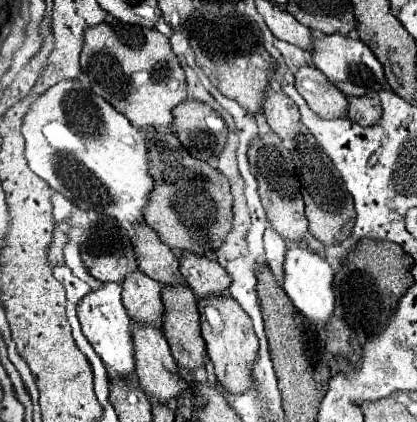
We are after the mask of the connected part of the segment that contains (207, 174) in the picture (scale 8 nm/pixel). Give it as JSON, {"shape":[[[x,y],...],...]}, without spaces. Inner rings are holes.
{"shape":[[[154,132],[146,140],[146,146],[150,176],[154,178],[154,188],[142,208],[146,224],[160,234],[160,240],[170,246],[176,256],[184,250],[210,254],[220,248],[232,228],[232,194],[226,176],[208,162],[192,158],[174,132]]]}

